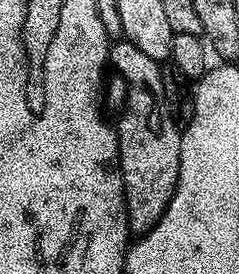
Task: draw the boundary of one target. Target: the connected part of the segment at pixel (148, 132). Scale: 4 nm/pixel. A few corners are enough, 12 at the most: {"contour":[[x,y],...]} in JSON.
{"contour":[[116,40],[129,86],[114,129],[139,236],[158,224],[180,175],[182,130],[161,63]]}

